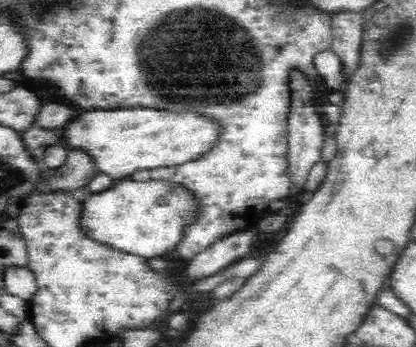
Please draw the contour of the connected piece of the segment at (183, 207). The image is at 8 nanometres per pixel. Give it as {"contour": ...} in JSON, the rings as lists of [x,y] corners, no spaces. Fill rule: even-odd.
{"contour":[[[120,179],[110,189],[92,193],[84,200],[84,218],[80,224],[88,236],[150,259],[175,252],[194,223],[202,219],[202,213],[204,203],[194,188],[168,179]]]}

